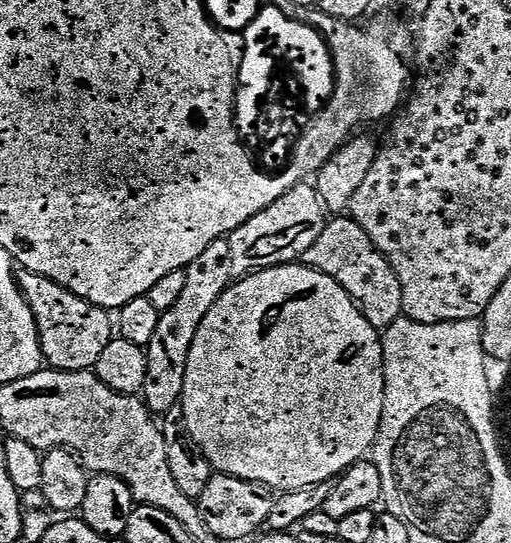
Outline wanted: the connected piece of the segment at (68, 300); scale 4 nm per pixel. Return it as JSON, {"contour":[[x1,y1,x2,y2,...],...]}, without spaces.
{"contour":[[21,270,17,274,17,286,33,313,41,356,48,369,92,371,103,348,107,348,109,339,115,334,110,311,67,292,53,280,47,280,47,276,39,276,30,270]]}

